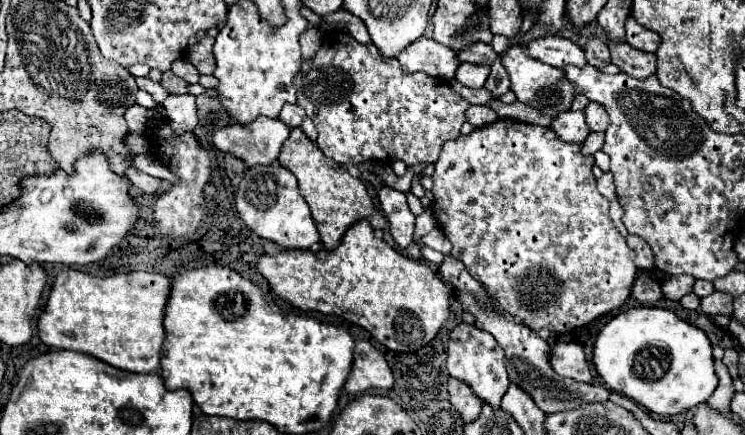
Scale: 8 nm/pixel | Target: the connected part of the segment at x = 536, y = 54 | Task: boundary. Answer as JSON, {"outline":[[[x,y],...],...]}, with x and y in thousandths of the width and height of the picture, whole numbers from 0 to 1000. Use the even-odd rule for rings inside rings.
{"outline":[[[737,83],[737,87],[718,87],[702,101],[710,133],[726,138],[737,152],[756,156],[761,147],[769,152],[785,152],[785,124],[783,115],[769,101],[766,92],[758,92],[753,83]]]}

